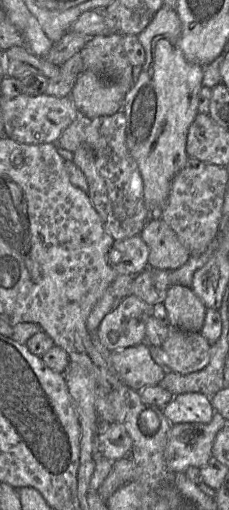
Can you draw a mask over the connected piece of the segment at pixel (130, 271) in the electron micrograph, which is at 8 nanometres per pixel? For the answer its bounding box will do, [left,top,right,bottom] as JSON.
[107,234,149,276]

